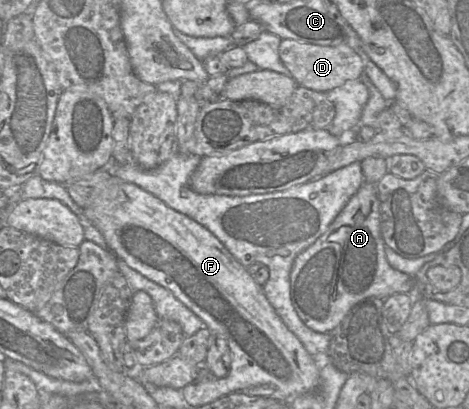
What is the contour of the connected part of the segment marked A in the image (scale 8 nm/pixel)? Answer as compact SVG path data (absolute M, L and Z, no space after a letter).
M364 181L328 229L295 258L290 273L291 301L299 318L313 331L330 334L350 309L364 299L376 297L384 300L398 293L414 294L414 278L394 269L386 258L380 220L380 202L375 184Z

